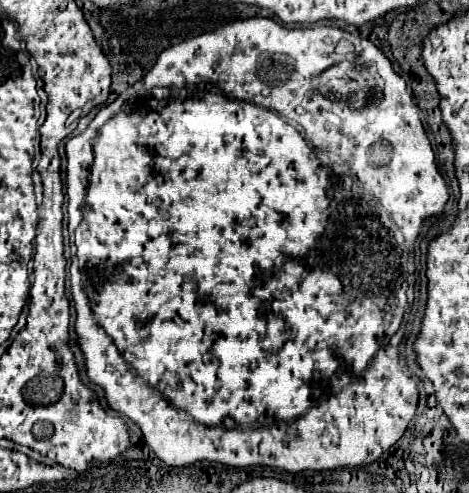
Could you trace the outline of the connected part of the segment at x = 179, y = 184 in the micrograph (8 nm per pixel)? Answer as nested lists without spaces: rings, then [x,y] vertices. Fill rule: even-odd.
[[[253,17],[253,19],[245,19],[245,21],[235,21],[233,25],[225,25],[225,27],[219,27],[215,31],[203,33],[199,37],[193,37],[193,39],[181,41],[177,45],[171,45],[169,49],[165,49],[159,55],[155,67],[145,75],[143,87],[153,89],[151,93],[147,93],[145,105],[139,105],[139,107],[127,109],[127,111],[119,111],[115,115],[115,111],[111,111],[111,103],[109,103],[107,107],[103,107],[97,113],[97,117],[91,121],[91,125],[81,135],[71,137],[67,141],[67,145],[65,145],[65,151],[67,151],[67,213],[71,215],[71,218],[68,216],[71,249],[69,268],[71,295],[73,295],[75,311],[77,311],[75,331],[79,335],[79,347],[81,347],[81,351],[85,355],[85,365],[87,365],[89,379],[105,391],[109,407],[113,411],[129,417],[133,423],[137,423],[141,427],[141,431],[143,431],[145,443],[157,453],[157,457],[161,461],[165,461],[167,465],[173,465],[173,467],[193,465],[197,461],[215,461],[215,463],[229,465],[229,467],[267,465],[267,467],[299,473],[299,471],[307,471],[307,469],[323,471],[323,469],[357,467],[357,465],[373,463],[391,445],[395,445],[401,439],[401,435],[405,433],[409,421],[415,415],[417,399],[419,399],[417,379],[411,377],[405,361],[399,357],[397,343],[389,343],[389,337],[401,325],[403,311],[405,311],[405,305],[407,305],[405,291],[407,291],[407,279],[409,279],[409,245],[405,243],[405,239],[410,244],[414,244],[417,235],[419,235],[423,219],[441,215],[443,207],[445,207],[445,203],[449,199],[447,185],[445,185],[443,177],[437,171],[435,155],[431,151],[431,143],[427,139],[427,133],[425,133],[425,129],[423,129],[423,125],[419,121],[419,109],[417,109],[417,105],[413,101],[413,95],[411,95],[409,87],[393,71],[391,61],[367,39],[353,37],[351,33],[345,33],[345,29],[329,27],[329,25],[313,25],[313,27],[307,27],[307,29],[287,29],[287,27],[275,23],[275,21],[267,19],[267,17]],[[341,39],[347,39],[347,41],[353,43],[355,51],[347,59],[353,61],[355,67],[375,67],[377,73],[381,75],[381,79],[385,81],[383,91],[381,91],[383,97],[371,101],[369,105],[365,105],[367,115],[363,113],[359,123],[355,121],[355,143],[361,139],[361,143],[357,143],[357,147],[361,145],[361,149],[365,149],[365,153],[363,155],[353,155],[355,167],[349,169],[351,175],[355,175],[363,183],[363,187],[373,193],[373,197],[371,197],[371,193],[367,193],[361,187],[361,183],[357,179],[353,179],[347,173],[343,161],[335,153],[325,155],[325,153],[315,151],[291,123],[287,123],[281,115],[277,115],[277,113],[287,113],[289,109],[295,109],[301,103],[301,93],[303,93],[301,89],[309,81],[309,75],[319,75],[313,81],[315,87],[319,87],[323,91],[333,91],[333,93],[337,91],[337,79],[353,75],[349,63],[339,65],[343,61],[343,55],[337,55],[335,47],[337,47],[337,43]],[[201,83],[203,85],[217,85],[227,97],[235,97],[237,101],[231,101],[225,95],[199,91],[199,89],[153,89],[155,85],[157,87],[185,87],[185,85],[201,85]],[[381,205],[395,213],[395,223],[399,225],[401,231],[397,229],[397,225],[391,221],[389,213]],[[235,425],[269,425],[269,427],[223,429],[223,427],[235,427]]]

